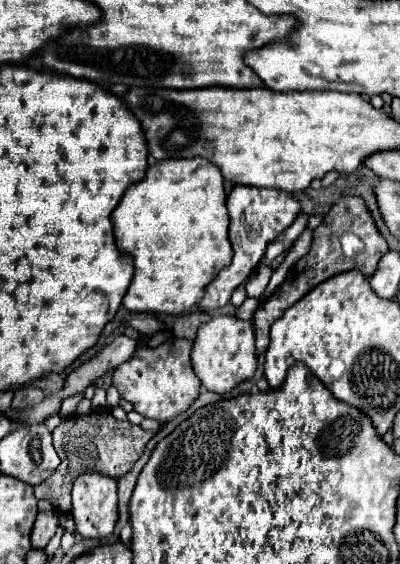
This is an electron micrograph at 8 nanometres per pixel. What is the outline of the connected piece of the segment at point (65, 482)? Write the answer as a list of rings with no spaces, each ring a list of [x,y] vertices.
[[[91,411],[87,415],[73,415],[67,421],[61,421],[53,431],[53,445],[61,457],[57,473],[35,485],[35,497],[47,499],[61,513],[71,513],[71,489],[79,475],[83,473],[103,473],[107,477],[123,477],[133,463],[141,457],[147,441],[153,437],[153,431],[143,431],[139,425],[131,425],[127,419],[117,421],[111,411]]]

